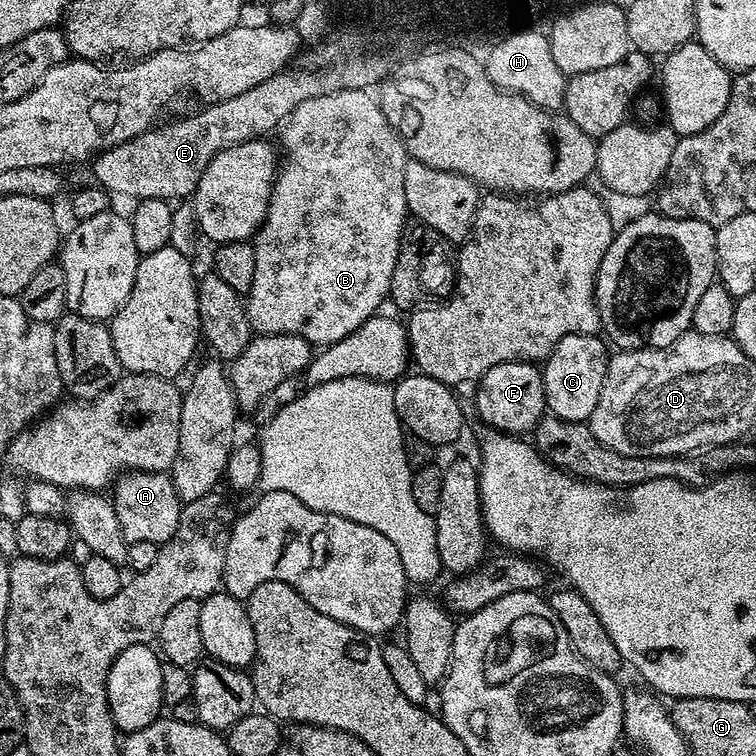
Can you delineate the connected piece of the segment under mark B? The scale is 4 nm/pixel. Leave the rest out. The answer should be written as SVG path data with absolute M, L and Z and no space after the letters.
M353 86L350 90L341 92L331 92L325 96L310 98L306 102L302 102L288 115L279 136L282 163L279 165L276 181L272 184L272 193L268 199L268 213L264 221L260 223L253 243L254 276L246 293L248 325L252 328L253 333L262 336L290 334L291 336L301 336L307 344L313 346L327 346L346 338L354 330L358 330L358 326L362 326L362 322L366 322L381 311L380 303L389 299L390 274L394 274L394 262L398 262L400 235L406 227L404 216L409 215L402 178L404 177L404 167L410 157L404 150L404 143L392 129L392 124L384 117L384 111L380 108L377 97L363 92L360 86Z

